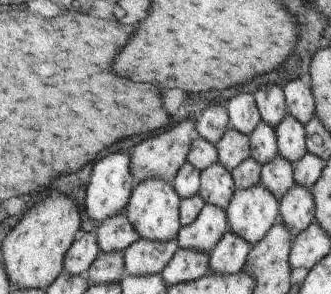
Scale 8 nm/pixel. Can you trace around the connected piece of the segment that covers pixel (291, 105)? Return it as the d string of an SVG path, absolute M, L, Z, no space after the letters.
M295 78L283 86L288 114L305 126L315 113L315 100L307 79Z

